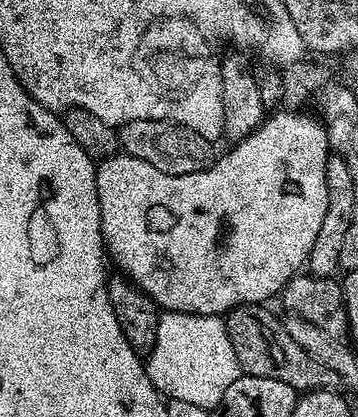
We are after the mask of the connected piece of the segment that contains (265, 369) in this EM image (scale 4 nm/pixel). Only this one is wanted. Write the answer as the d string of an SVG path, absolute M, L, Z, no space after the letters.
M242 304L230 309L225 317L226 329L232 338L232 346L236 350L239 369L247 376L260 378L276 378L276 382L288 382L295 392L305 394L315 387L315 365L300 350L292 334L288 334L285 323L277 320L262 304Z

